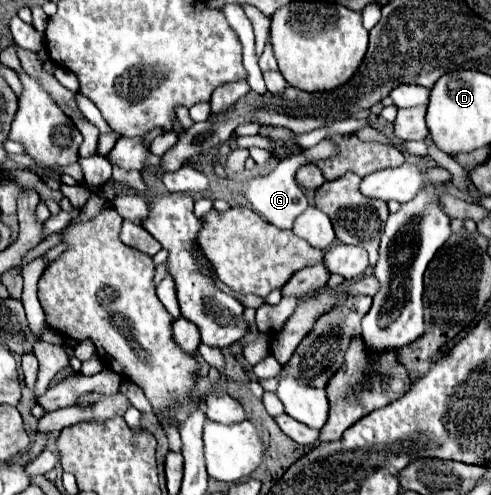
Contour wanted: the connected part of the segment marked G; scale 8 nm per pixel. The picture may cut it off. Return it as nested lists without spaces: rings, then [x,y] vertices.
[[[322,140],[320,144],[316,144],[314,148],[308,148],[308,150],[302,150],[300,154],[294,154],[294,156],[288,156],[284,158],[270,174],[266,176],[256,176],[256,178],[250,178],[246,184],[244,184],[244,192],[246,192],[246,198],[248,202],[252,204],[252,208],[264,218],[268,220],[270,224],[278,226],[278,228],[292,228],[294,220],[306,210],[308,206],[308,200],[304,196],[304,192],[298,188],[296,180],[294,180],[294,174],[300,166],[304,164],[312,164],[312,162],[318,162],[318,160],[328,160],[332,156],[338,154],[338,148],[332,140]]]

